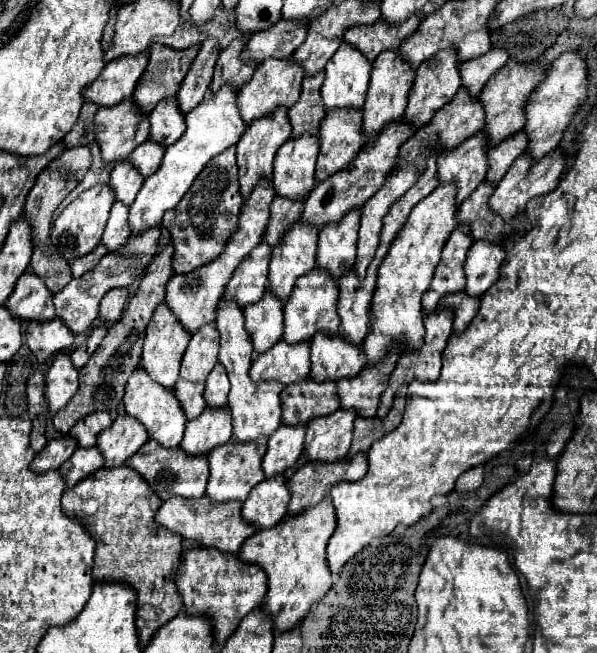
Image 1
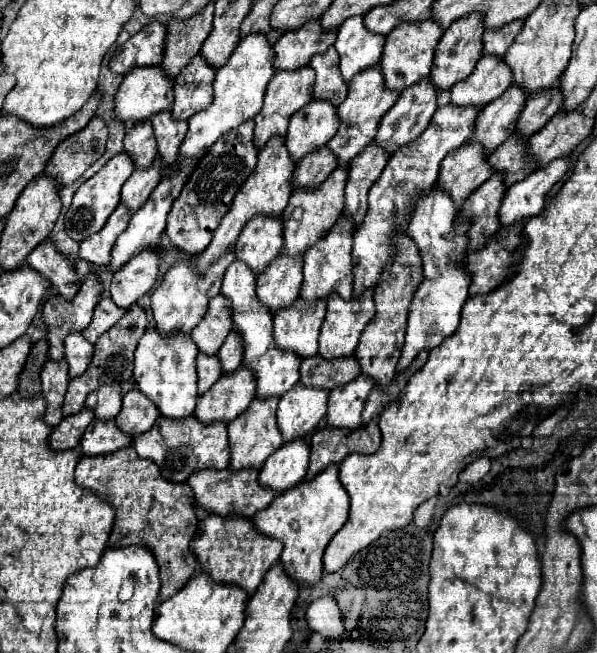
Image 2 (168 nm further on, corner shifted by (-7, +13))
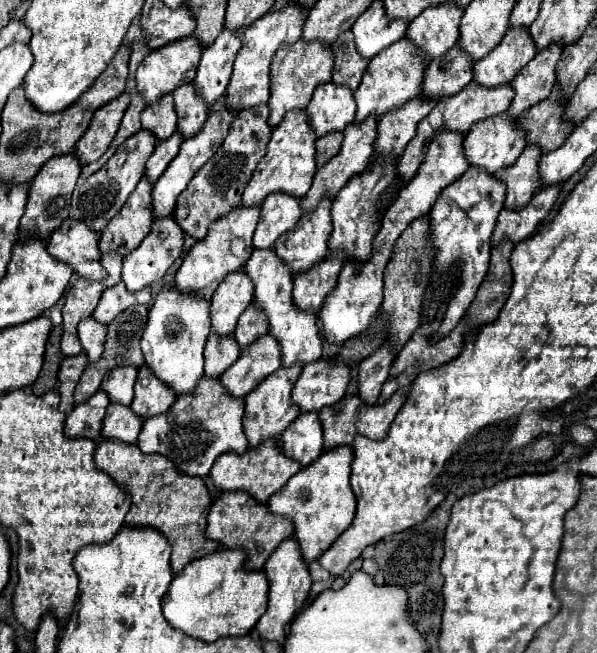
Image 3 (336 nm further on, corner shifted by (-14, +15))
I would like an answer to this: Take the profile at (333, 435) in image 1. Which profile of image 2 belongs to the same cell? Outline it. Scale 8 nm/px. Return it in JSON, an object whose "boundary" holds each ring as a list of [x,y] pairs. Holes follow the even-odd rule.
{"boundary":[[[359,374],[347,386],[337,386],[337,390],[331,390],[329,410],[327,410],[329,426],[349,428],[349,430],[359,428],[361,426],[361,410],[365,406],[365,400],[367,400],[373,384],[375,384],[373,378]]]}

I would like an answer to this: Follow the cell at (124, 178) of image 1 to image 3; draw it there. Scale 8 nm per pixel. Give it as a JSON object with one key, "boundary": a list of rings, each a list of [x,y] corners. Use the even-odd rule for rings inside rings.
{"boundary":[[[164,96],[158,102],[152,102],[142,112],[142,128],[152,132],[156,140],[166,140],[176,130],[176,112],[172,104],[172,96]]]}

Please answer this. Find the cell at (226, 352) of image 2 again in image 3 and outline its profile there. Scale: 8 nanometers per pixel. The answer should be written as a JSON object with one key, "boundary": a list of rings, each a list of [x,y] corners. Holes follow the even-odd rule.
{"boundary":[[[250,304],[250,308],[246,308],[244,314],[240,314],[240,318],[238,318],[234,338],[240,346],[240,350],[244,350],[252,342],[256,342],[258,336],[264,336],[266,332],[268,332],[268,320],[266,320],[264,312],[260,312],[254,304]]]}

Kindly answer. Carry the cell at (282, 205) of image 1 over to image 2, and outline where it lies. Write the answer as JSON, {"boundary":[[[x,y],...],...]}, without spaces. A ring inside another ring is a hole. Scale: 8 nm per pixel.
{"boundary":[[[321,146],[319,150],[309,152],[305,158],[301,158],[301,162],[297,162],[297,170],[293,174],[293,184],[295,184],[295,188],[315,188],[335,168],[337,168],[335,154],[327,146]]]}

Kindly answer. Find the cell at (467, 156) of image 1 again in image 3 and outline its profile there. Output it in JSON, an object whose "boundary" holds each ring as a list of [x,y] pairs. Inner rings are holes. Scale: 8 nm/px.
{"boundary":[[[552,46],[540,54],[536,54],[526,66],[524,70],[518,72],[516,80],[512,80],[512,88],[514,88],[514,98],[512,104],[508,106],[508,110],[504,114],[508,114],[508,118],[518,120],[528,108],[536,106],[538,102],[546,100],[554,88],[554,80],[556,80],[556,62],[562,54],[560,46]]]}

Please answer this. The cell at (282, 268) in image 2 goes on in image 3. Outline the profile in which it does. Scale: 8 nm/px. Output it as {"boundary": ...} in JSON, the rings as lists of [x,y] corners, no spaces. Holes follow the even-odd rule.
{"boundary":[[[322,200],[312,216],[302,216],[292,232],[286,232],[276,240],[274,250],[292,274],[306,272],[328,256],[326,240],[332,232],[330,204],[330,200]]]}

